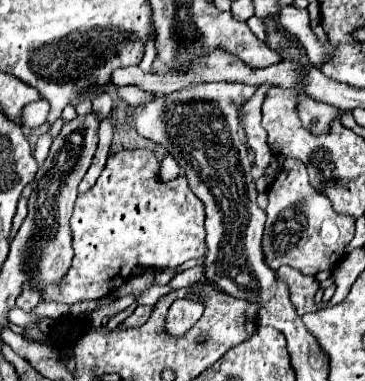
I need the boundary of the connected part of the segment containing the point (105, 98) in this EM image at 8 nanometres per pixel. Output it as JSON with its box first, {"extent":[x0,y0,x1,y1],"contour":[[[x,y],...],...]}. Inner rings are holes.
{"extent":[92,91,113,122],"contour":[[[106,91],[97,94],[92,98],[92,109],[96,113],[100,122],[110,113],[112,106],[113,100]]]}

